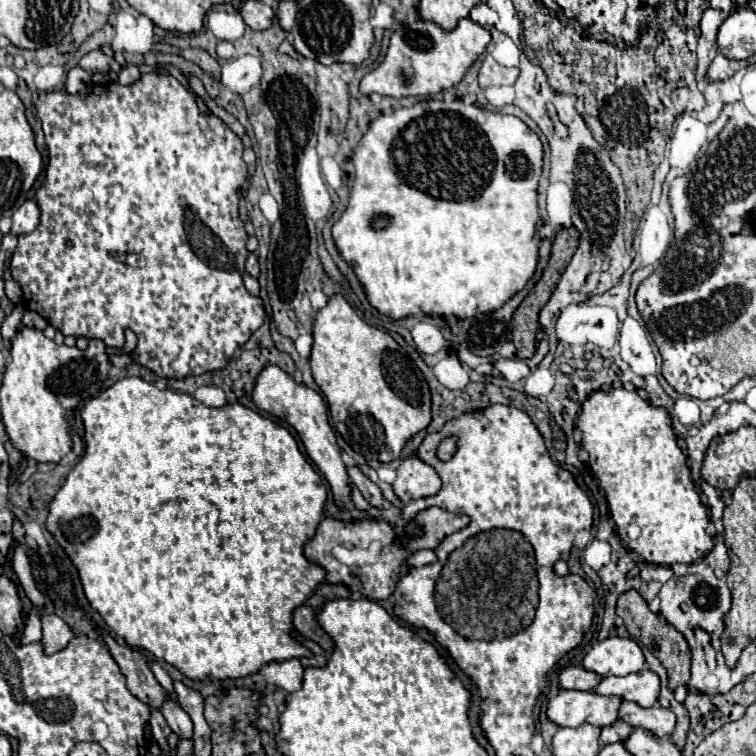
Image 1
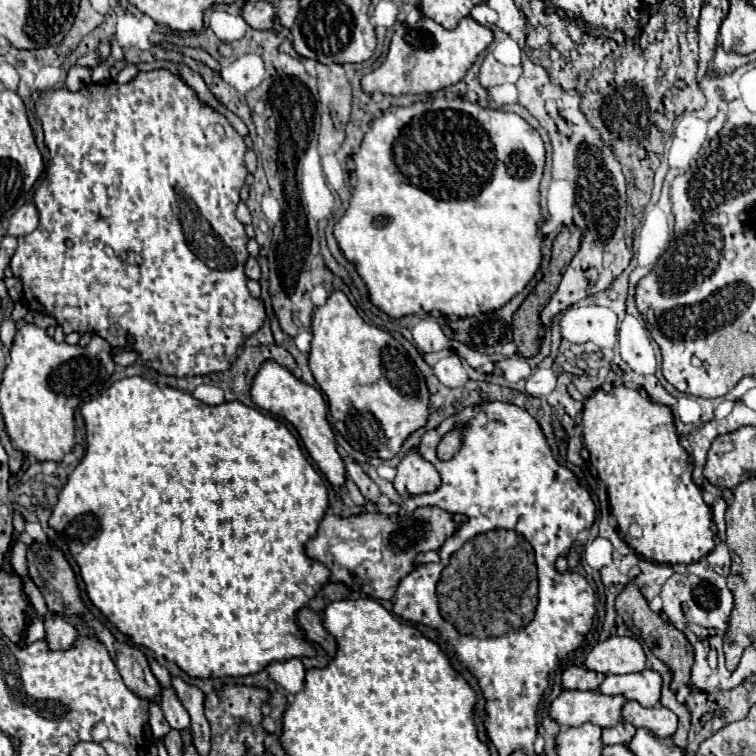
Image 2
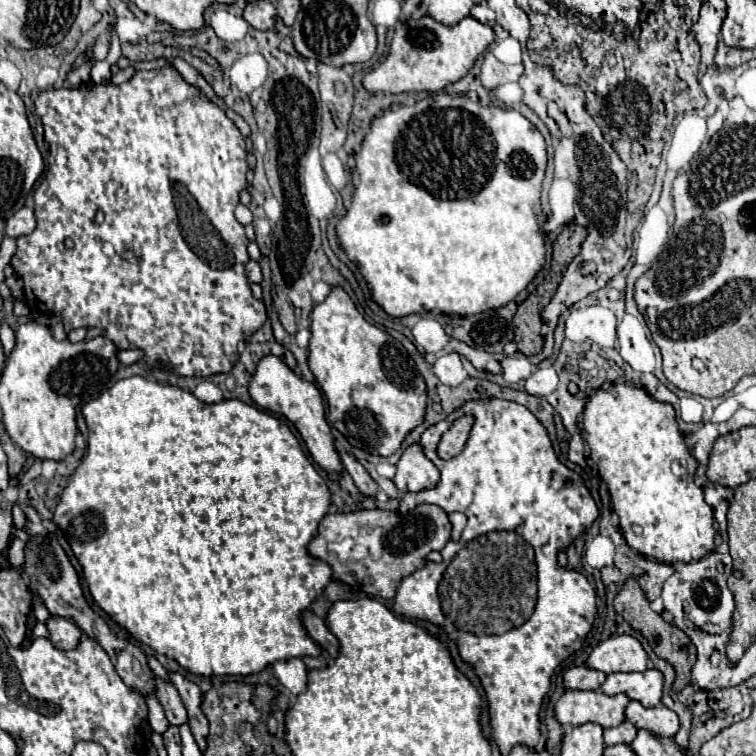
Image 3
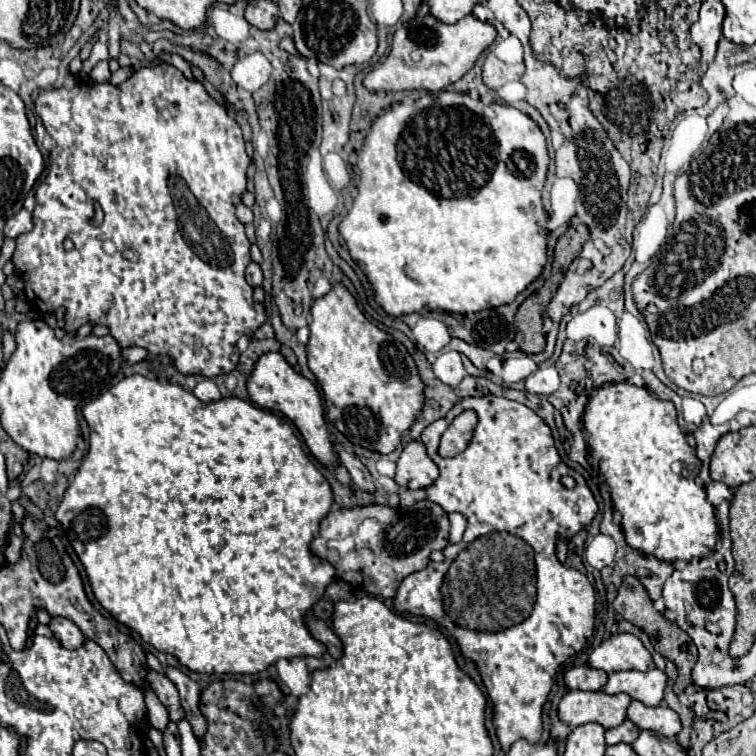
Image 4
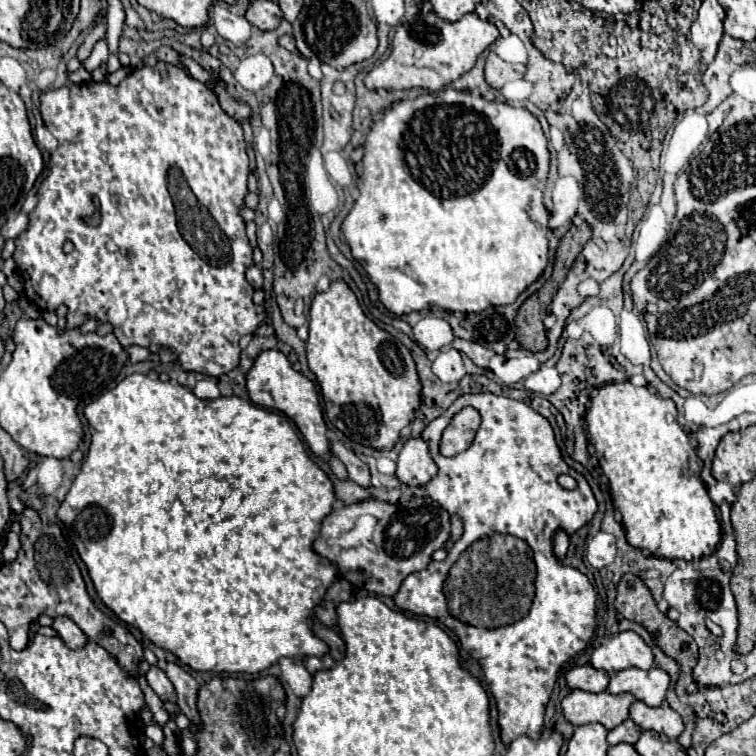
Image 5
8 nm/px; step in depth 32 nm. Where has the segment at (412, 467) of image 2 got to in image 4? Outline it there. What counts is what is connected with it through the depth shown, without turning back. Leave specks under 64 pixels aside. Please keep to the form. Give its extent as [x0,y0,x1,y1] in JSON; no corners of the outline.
[396,442,438,490]

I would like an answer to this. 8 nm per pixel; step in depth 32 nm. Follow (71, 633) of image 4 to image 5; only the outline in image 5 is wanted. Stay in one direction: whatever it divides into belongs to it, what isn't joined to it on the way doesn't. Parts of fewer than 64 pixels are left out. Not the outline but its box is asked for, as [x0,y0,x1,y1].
[52,616,88,648]

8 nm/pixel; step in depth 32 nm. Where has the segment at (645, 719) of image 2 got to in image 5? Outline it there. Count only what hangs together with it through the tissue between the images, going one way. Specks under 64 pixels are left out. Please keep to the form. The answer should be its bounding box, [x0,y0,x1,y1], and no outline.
[630,700,684,738]

